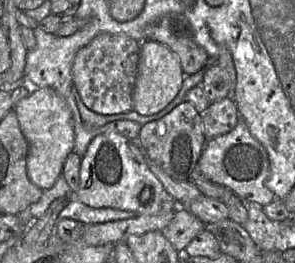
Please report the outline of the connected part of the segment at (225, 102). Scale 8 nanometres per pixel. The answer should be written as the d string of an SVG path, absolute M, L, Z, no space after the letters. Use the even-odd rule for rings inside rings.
M228 97L210 103L201 113L204 135L207 140L227 134L237 125L240 116L235 102Z

